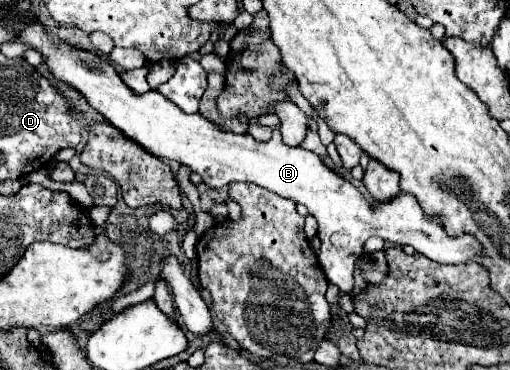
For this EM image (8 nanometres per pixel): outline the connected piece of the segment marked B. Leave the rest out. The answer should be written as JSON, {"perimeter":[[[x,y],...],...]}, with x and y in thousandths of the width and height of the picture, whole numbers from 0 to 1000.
{"perimeter":[[[80,59],[49,70],[49,81],[33,92],[33,114],[73,135],[104,211],[147,238],[178,292],[206,314],[218,341],[229,341],[237,362],[269,384],[276,400],[292,405],[292,416],[324,432],[343,432],[375,454],[375,465],[386,465],[414,508],[437,508],[457,492],[492,492],[543,530],[594,551],[625,600],[625,714],[641,757],[665,773],[665,784],[676,795],[692,784],[696,703],[704,697],[708,670],[724,638],[751,638],[751,649],[763,649],[778,665],[802,659],[841,703],[865,714],[908,714],[943,686],[943,659],[927,649],[927,638],[876,638],[865,605],[849,589],[841,595],[829,578],[822,546],[802,524],[786,524],[767,546],[724,557],[712,524],[688,492],[645,459],[625,432],[625,422],[594,400],[559,395],[551,384],[547,351],[535,357],[535,373],[527,384],[504,384],[488,362],[437,357],[394,308],[355,303],[355,292],[347,292],[304,243],[273,259],[257,249],[257,238],[237,216],[218,168],[194,157],[182,141],[124,114]]]}

